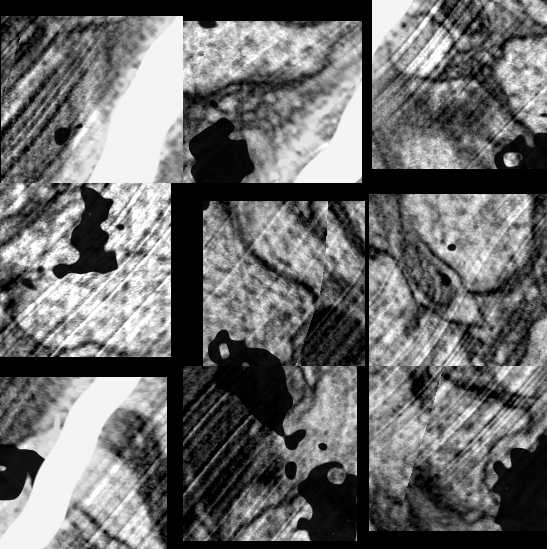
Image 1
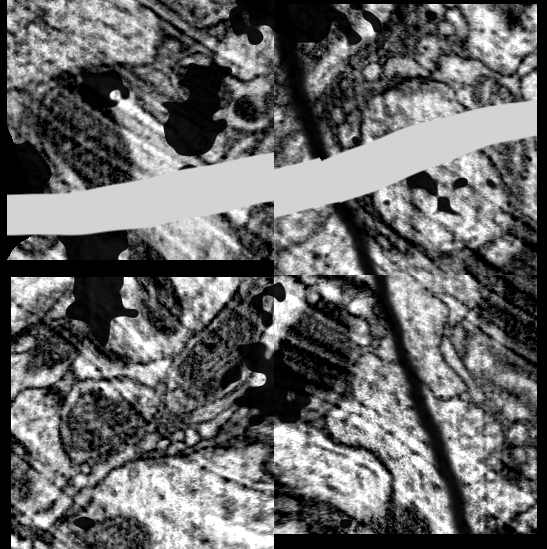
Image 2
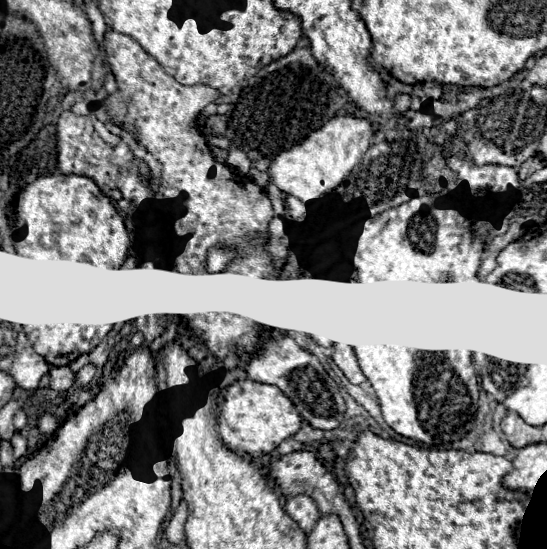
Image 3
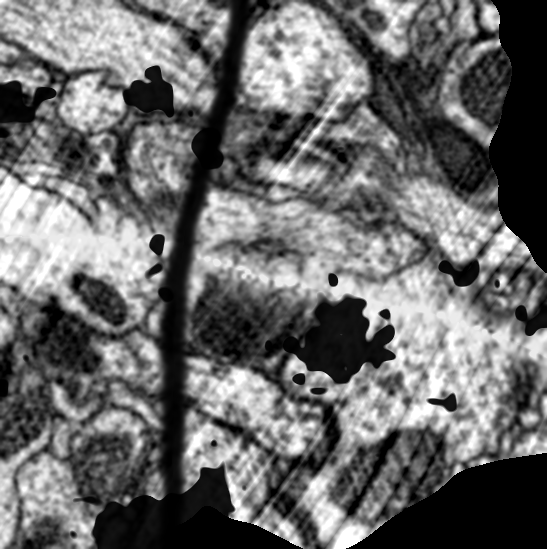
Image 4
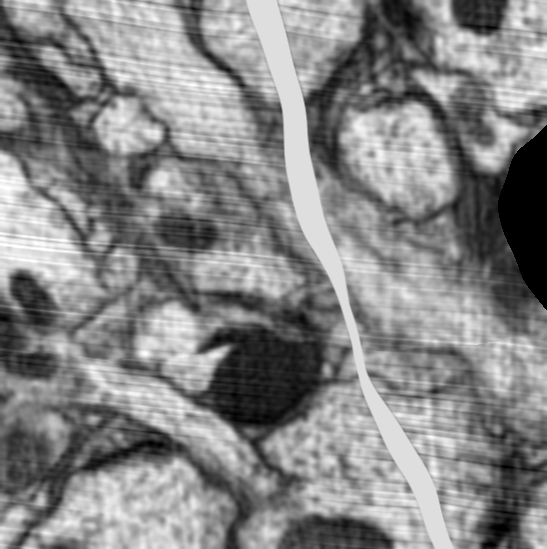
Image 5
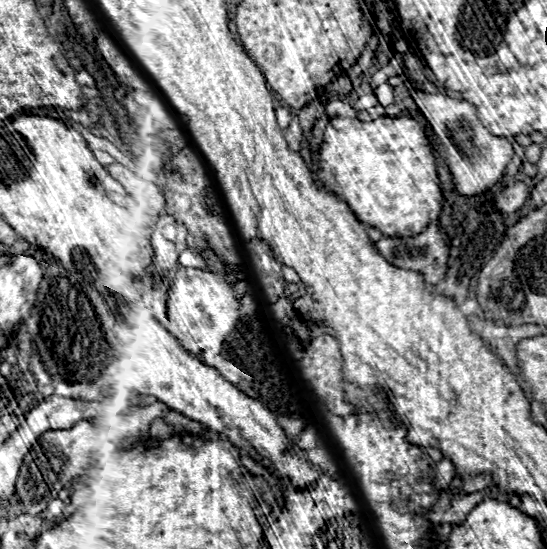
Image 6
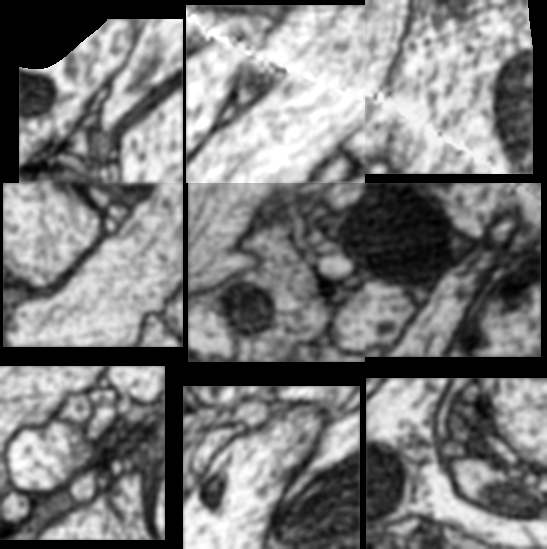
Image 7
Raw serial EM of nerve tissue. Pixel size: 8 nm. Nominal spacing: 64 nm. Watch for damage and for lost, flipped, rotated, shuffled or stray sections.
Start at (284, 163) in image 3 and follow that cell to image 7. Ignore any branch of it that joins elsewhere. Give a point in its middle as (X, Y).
(368, 313)

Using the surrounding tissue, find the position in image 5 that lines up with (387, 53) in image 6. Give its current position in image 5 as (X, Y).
(385, 39)

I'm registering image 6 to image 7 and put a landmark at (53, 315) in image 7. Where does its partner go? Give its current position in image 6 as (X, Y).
(208, 22)

